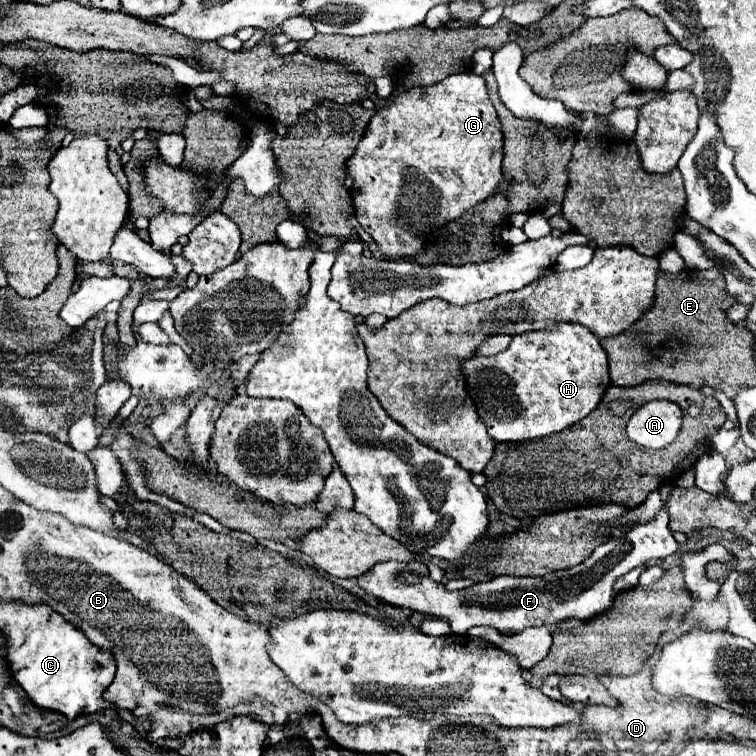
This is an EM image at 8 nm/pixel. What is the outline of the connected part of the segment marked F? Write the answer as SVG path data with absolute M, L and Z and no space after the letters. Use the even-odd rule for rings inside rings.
M662 507L652 523L638 525L620 537L600 543L594 549L592 557L582 565L566 571L552 571L544 577L500 575L462 591L448 591L444 583L436 583L430 579L428 567L422 561L386 561L374 565L374 569L358 577L356 583L370 595L376 595L390 605L402 605L416 613L448 621L454 629L454 635L464 635L468 627L476 625L488 625L498 629L500 633L518 633L526 627L556 625L566 619L588 621L590 617L604 613L606 609L610 609L616 595L612 589L616 577L628 573L634 567L640 567L650 559L664 559L672 555L676 547L678 543L668 529L666 507Z

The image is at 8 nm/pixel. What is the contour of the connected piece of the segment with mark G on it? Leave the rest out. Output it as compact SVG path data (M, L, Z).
M472 71L396 95L392 105L376 111L354 155L346 163L352 177L350 195L360 227L388 257L418 253L428 233L460 217L496 191L502 179L502 141L500 119L488 99L486 83Z

